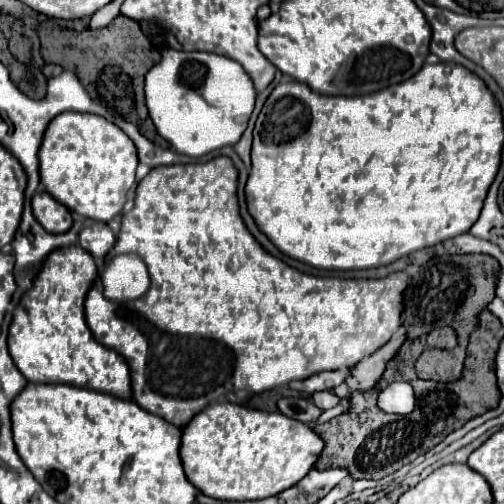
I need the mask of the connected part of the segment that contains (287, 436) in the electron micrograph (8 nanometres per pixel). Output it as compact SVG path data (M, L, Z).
M232 402L204 408L182 430L180 458L188 480L218 500L262 500L298 484L318 462L324 440L304 422Z

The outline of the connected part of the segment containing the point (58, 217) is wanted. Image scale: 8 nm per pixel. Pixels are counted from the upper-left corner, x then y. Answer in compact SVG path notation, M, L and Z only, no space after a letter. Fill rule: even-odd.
M38 188L34 200L32 200L32 210L36 220L50 232L50 234L62 234L72 228L74 218L66 206L56 202L44 188Z

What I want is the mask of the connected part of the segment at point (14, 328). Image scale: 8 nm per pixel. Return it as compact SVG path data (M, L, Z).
M80 246L54 250L14 312L8 334L8 350L16 368L28 382L70 384L108 392L122 400L132 400L130 368L126 360L120 358L116 350L96 342L86 324L84 298L96 278L96 262L86 250L80 250Z

